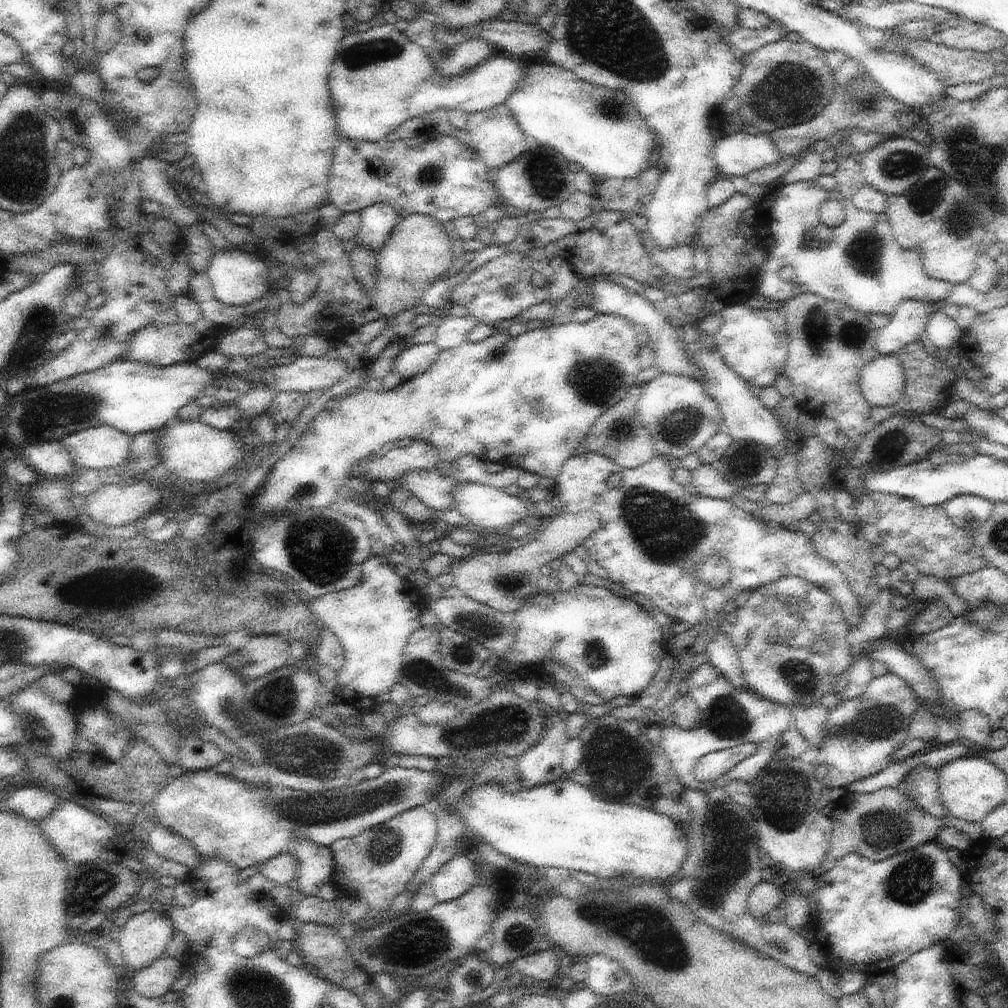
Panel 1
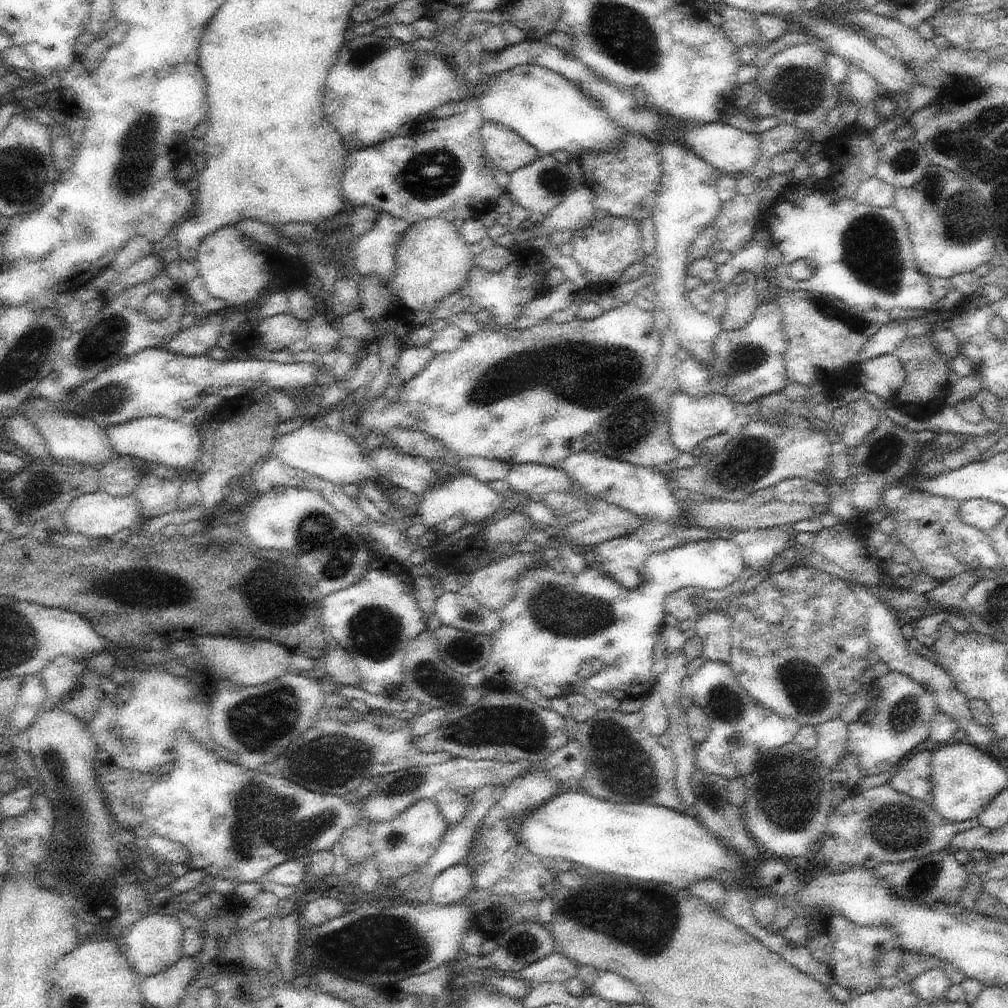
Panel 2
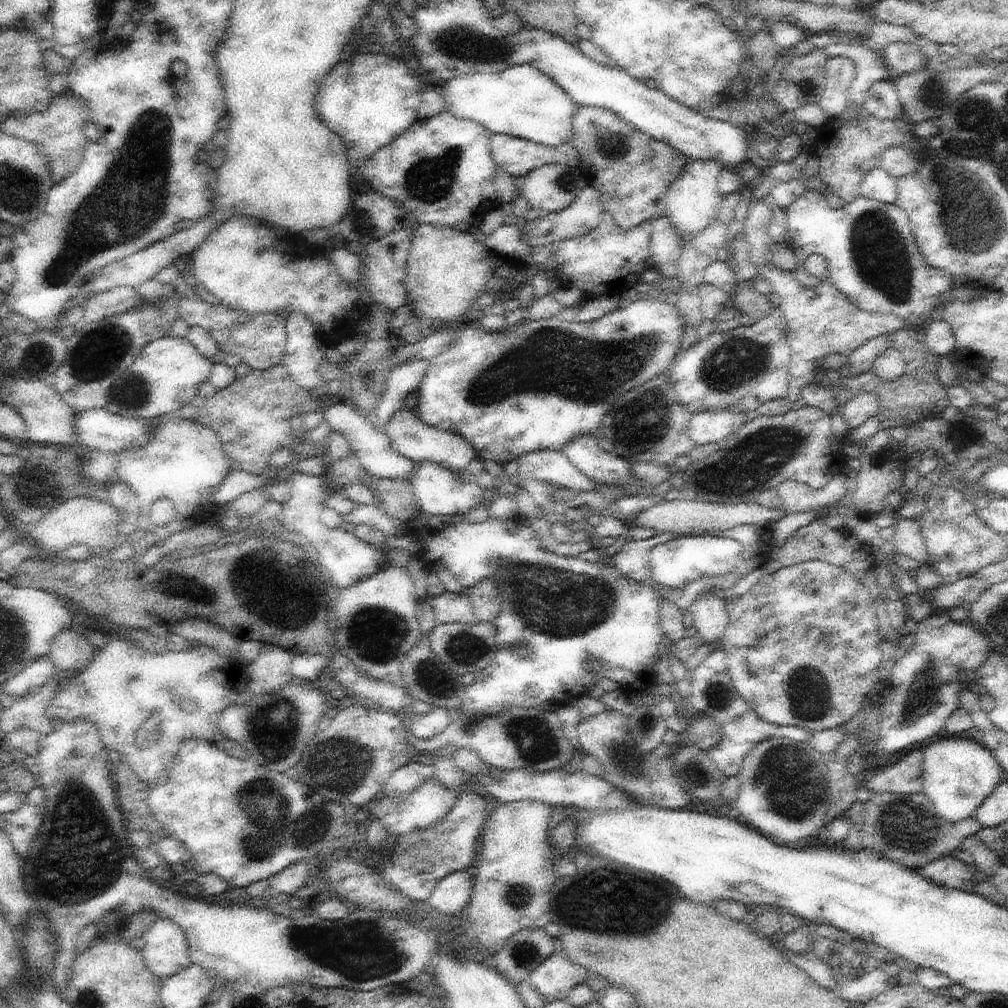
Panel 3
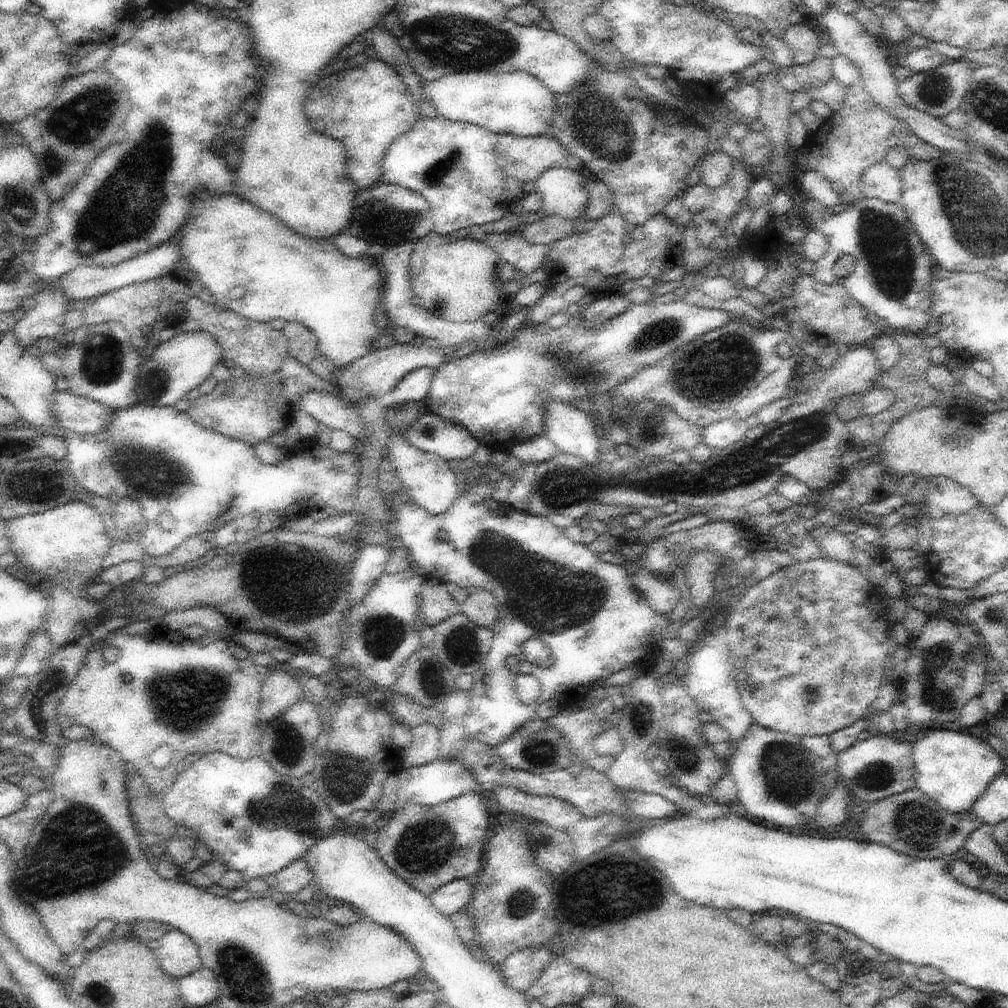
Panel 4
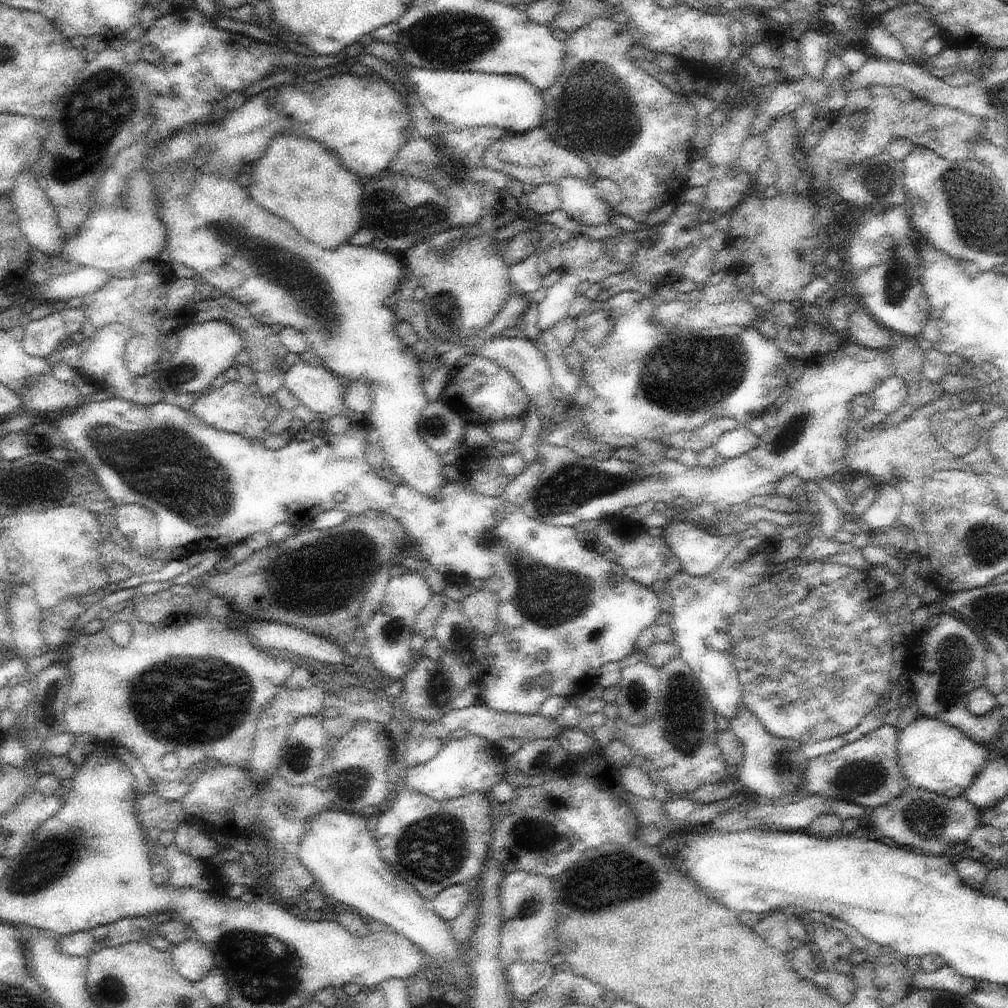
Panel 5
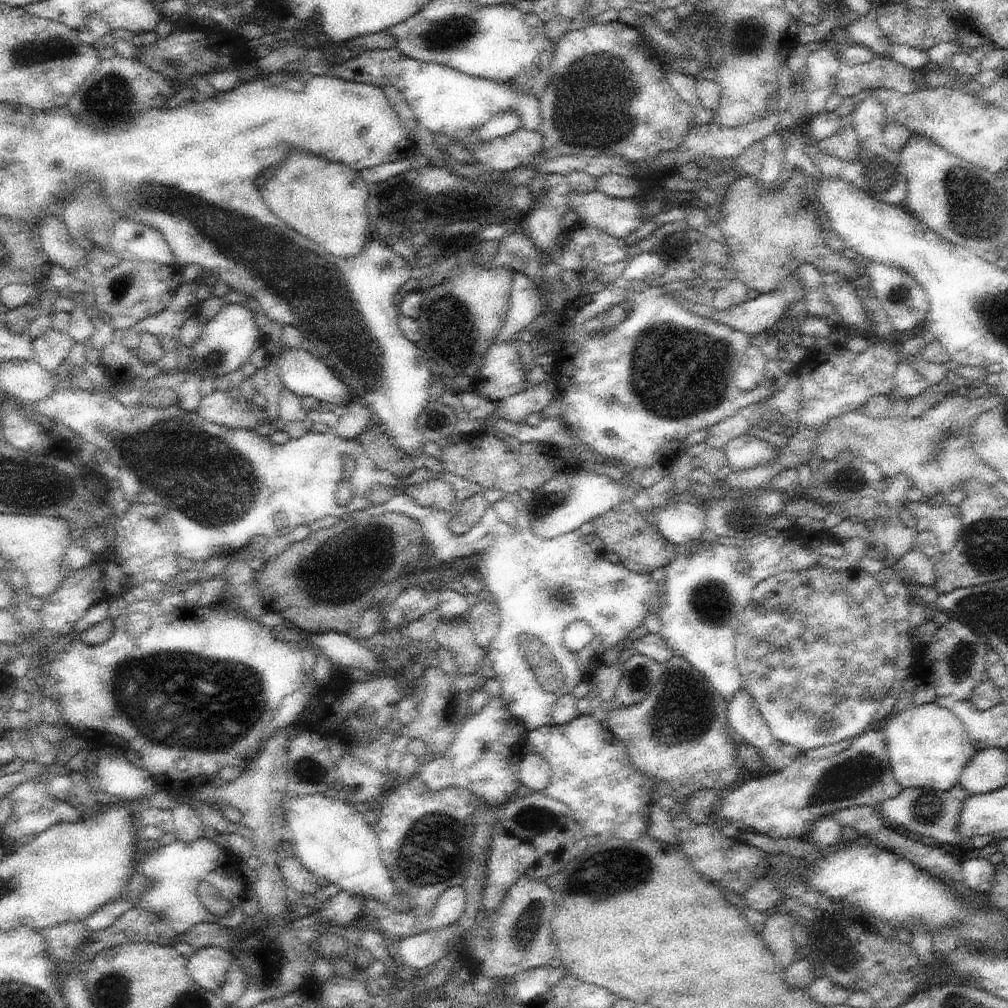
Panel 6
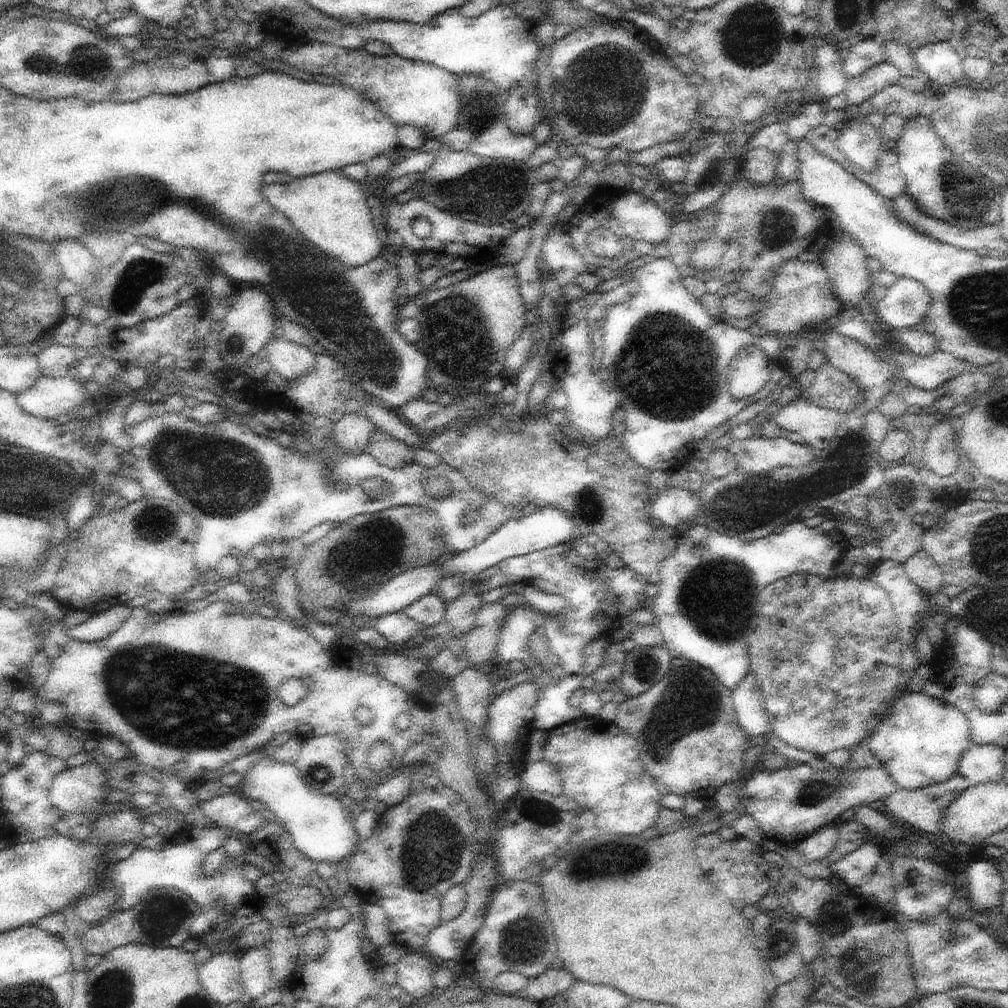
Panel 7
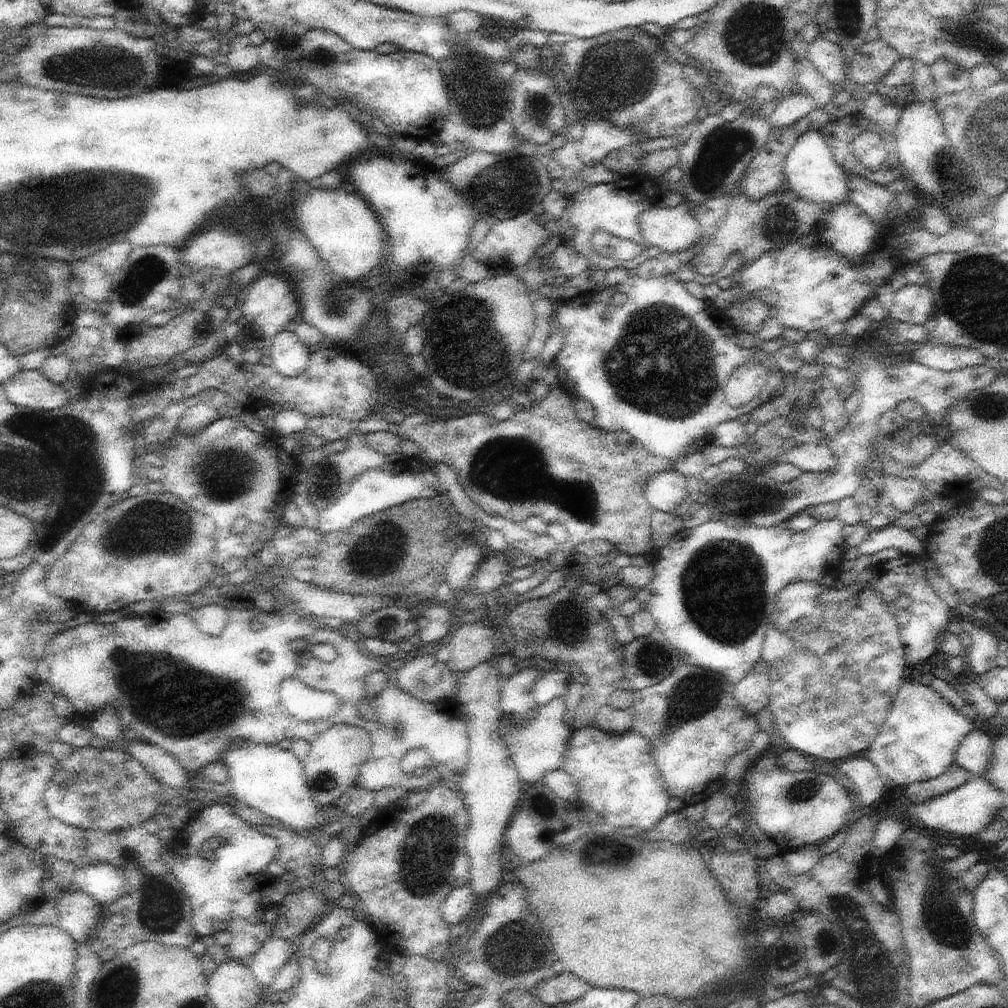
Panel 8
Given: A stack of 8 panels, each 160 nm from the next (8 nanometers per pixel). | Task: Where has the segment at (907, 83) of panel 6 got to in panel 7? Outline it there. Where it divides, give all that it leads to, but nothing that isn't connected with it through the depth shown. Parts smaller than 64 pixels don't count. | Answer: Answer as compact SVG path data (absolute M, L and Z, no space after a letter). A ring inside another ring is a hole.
M887 60L869 68L860 78L848 78L845 96L848 106L861 104L871 96L882 92L890 85L895 85L903 76L899 67Z

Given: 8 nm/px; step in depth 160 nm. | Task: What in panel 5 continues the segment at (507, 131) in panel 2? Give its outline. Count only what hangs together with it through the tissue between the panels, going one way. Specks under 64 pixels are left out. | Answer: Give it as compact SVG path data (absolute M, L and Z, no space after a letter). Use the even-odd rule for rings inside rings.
M542 126L520 134L507 132L484 153L483 164L489 169L509 174L523 184L533 183L534 186L540 186L542 183L558 183L564 177L587 180L593 172L588 162L577 153L554 142Z

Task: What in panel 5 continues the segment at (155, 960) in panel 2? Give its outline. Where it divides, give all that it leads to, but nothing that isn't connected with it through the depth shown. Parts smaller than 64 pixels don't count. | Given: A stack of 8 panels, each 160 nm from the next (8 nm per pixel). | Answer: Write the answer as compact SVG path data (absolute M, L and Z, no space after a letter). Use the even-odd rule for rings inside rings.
M200 940L181 942L170 952L176 970L194 984L202 982L218 967L214 953Z

